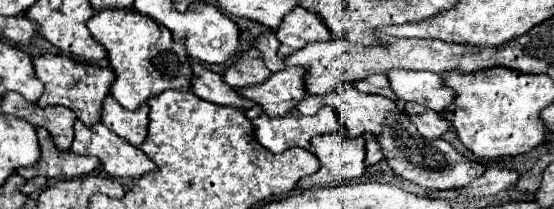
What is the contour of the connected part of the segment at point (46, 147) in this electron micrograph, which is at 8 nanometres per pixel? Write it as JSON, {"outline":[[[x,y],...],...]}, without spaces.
{"outline":[[[37,129],[37,135],[39,135],[41,157],[35,165],[27,169],[17,169],[21,177],[33,179],[37,175],[43,175],[47,179],[73,179],[89,175],[99,167],[99,161],[95,157],[81,157],[71,151],[55,149],[47,129]]]}

